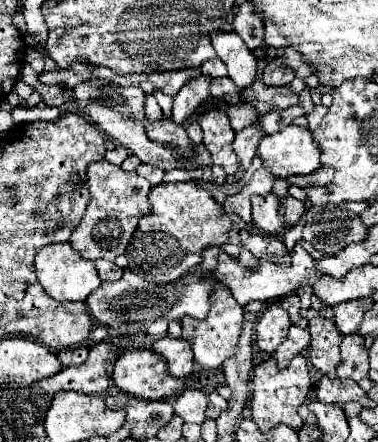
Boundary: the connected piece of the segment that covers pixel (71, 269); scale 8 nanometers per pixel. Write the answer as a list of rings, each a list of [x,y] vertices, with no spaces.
[[[56,243],[56,245],[46,245],[38,251],[34,259],[36,275],[44,291],[58,299],[58,301],[86,301],[86,297],[100,287],[100,277],[94,267],[94,261],[84,259],[76,249],[72,249],[70,243]]]

